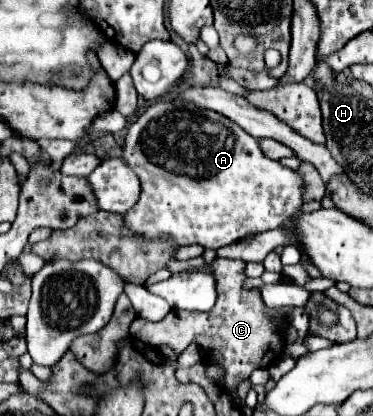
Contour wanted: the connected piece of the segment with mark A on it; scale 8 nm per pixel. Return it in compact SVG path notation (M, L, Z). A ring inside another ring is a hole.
M165 100L151 104L127 130L121 158L141 180L139 202L123 214L125 226L149 240L169 236L177 248L199 244L207 248L221 248L233 244L249 234L279 228L285 216L301 208L301 178L295 170L281 166L261 154L259 142L245 134L229 118L203 110L181 100Z

